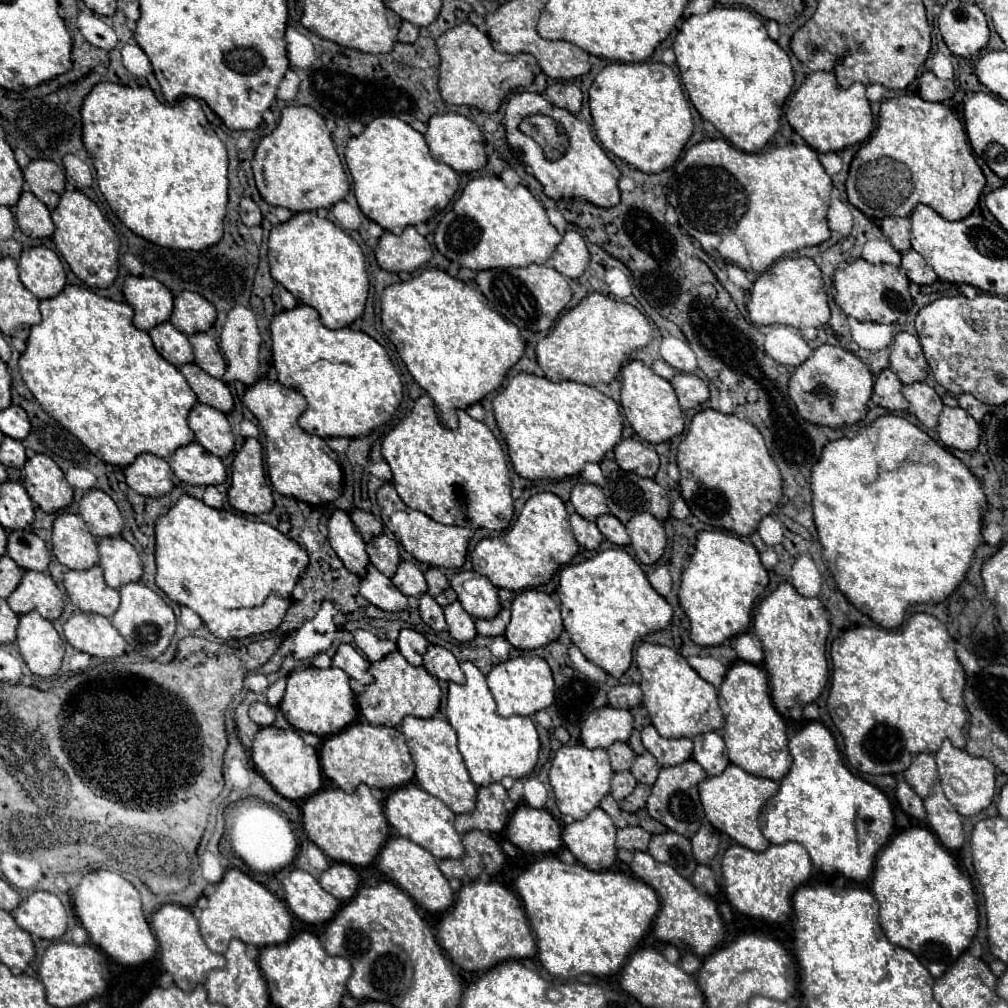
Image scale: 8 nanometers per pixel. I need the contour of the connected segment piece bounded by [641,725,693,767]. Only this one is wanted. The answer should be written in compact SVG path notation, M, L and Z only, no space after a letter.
M647 725L641 731L645 749L657 759L659 767L681 765L692 758L693 743L691 739L665 739L657 733L653 725Z

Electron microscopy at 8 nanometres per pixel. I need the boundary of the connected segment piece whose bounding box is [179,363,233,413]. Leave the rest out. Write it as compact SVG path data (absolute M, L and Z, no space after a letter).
M195 363L181 365L179 371L183 373L183 377L187 379L189 387L195 391L195 395L201 403L211 405L223 413L229 413L233 409L233 397L231 397L231 391L226 383L207 375Z

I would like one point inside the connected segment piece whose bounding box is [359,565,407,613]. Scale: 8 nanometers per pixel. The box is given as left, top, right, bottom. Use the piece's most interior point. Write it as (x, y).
(375, 587)

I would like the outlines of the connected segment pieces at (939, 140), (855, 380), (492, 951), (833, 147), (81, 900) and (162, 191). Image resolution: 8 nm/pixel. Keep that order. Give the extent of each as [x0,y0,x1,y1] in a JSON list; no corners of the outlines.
[[847,95,985,221],[789,345,873,429],[435,883,537,971],[785,71,873,153],[73,871,157,965],[81,83,229,251]]

